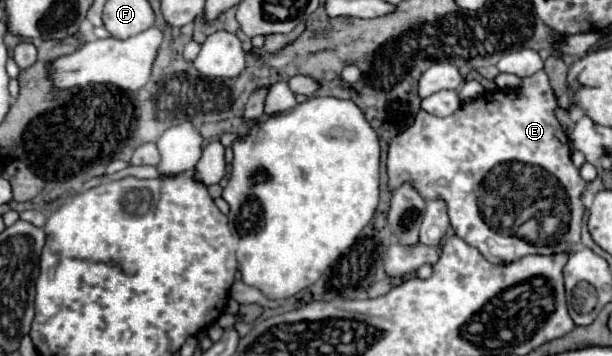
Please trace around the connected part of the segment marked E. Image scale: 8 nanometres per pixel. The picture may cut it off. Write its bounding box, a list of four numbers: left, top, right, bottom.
[389,71,585,263]

